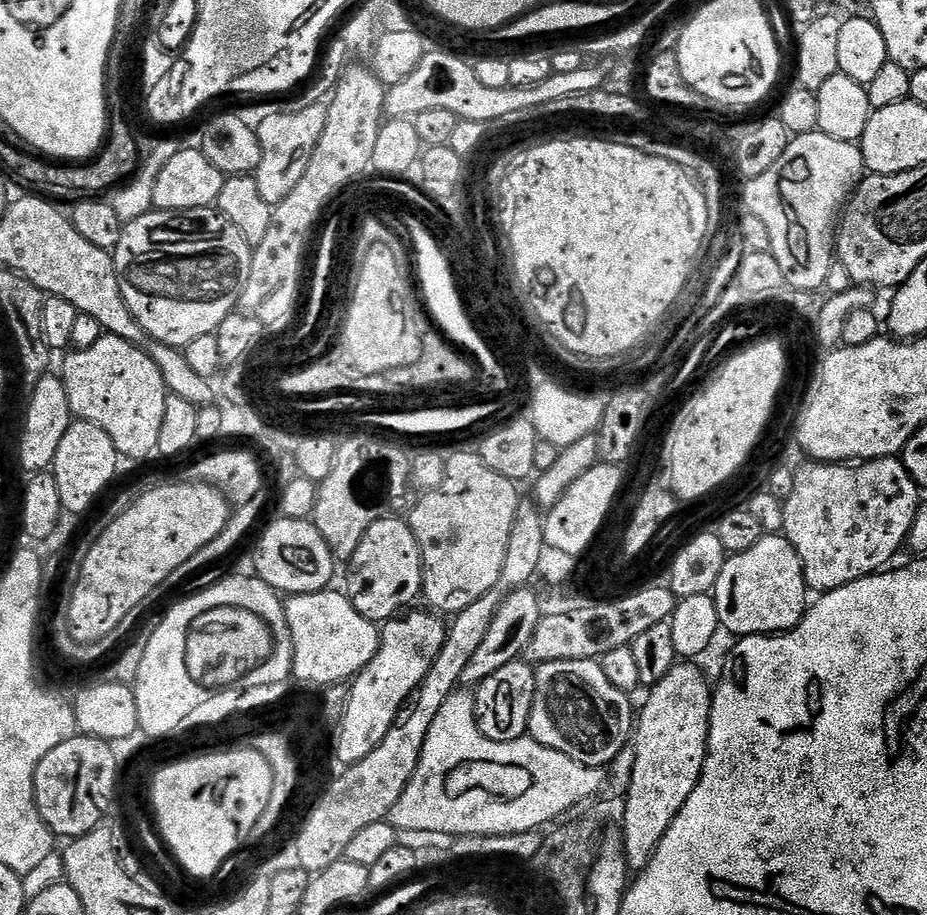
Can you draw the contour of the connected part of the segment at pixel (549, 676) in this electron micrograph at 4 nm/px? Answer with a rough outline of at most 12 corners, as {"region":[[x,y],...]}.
{"region":[[599,660],[536,668],[527,735],[585,768],[633,739]]}

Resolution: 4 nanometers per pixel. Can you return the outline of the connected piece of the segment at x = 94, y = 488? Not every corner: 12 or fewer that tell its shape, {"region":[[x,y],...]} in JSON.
{"region":[[71,423],[50,469],[61,509],[84,512],[116,476],[110,434]]}

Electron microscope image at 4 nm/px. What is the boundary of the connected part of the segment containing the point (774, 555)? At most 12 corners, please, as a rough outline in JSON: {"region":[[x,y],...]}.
{"region":[[783,534],[729,555],[714,589],[737,638],[789,632],[809,609]]}

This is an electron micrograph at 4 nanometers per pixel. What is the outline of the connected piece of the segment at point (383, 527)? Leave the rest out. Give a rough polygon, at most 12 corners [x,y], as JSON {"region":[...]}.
{"region":[[407,519],[366,530],[347,598],[387,622],[421,599],[424,563]]}

